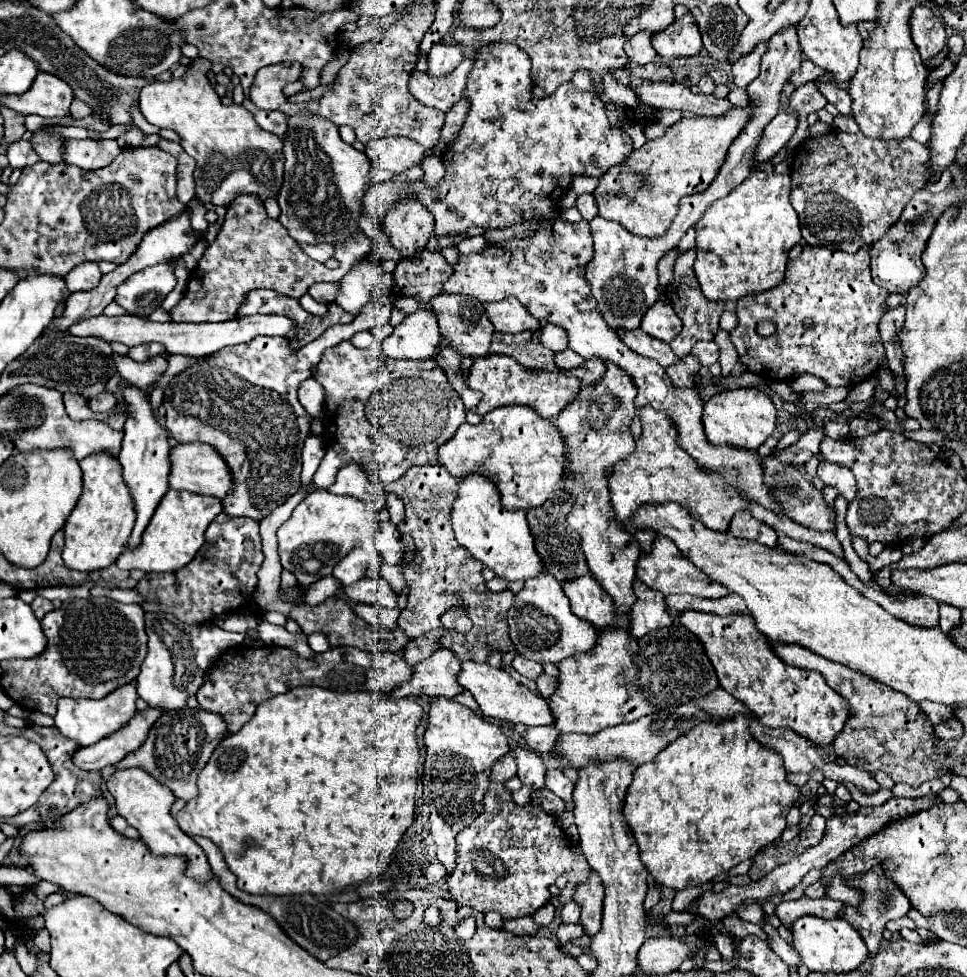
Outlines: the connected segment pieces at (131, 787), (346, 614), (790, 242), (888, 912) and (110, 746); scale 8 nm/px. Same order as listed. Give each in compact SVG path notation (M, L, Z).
M126 768L126 770L114 772L108 778L106 786L108 786L110 794L116 800L118 814L124 816L128 820L128 824L134 826L140 832L140 838L146 842L146 846L154 854L178 854L178 856L184 856L188 860L188 868L186 868L188 876L192 876L192 878L196 878L200 882L206 882L206 880L212 878L210 864L206 860L204 850L190 836L186 836L180 830L178 822L170 814L172 804L176 802L176 796L174 796L174 792L170 792L170 788L166 788L164 784L158 784L158 780L154 780L154 776L150 776L142 768Z
M328 598L326 602L322 602L320 606L314 606L314 608L310 608L304 603L296 604L294 610L290 612L290 618L294 618L304 628L304 634L310 634L310 632L328 634L332 646L356 646L356 648L370 650L370 652L400 652L410 640L400 628L390 630L390 628L374 626L374 624L362 620L360 616L356 616L350 610L350 606L344 600L338 600L338 598Z
M754 170L738 188L734 188L734 192L714 202L698 220L696 224L698 258L694 262L694 272L708 300L712 302L738 300L746 294L756 294L756 292L766 292L770 288L776 288L784 280L788 252L792 250L792 246L796 246L802 240L798 214L790 204L790 184L792 184L790 174Z
M874 868L872 872L866 872L866 874L862 874L862 876L856 876L856 878L850 880L848 884L864 890L864 902L862 902L858 908L844 906L844 908L840 910L840 916L846 918L846 920L860 932L860 936L862 936L862 940L866 942L866 948L868 948L868 952L870 952L868 958L874 958L874 954L878 954L878 944L880 944L880 940L882 940L882 932L884 932L884 928L886 928L886 922L906 916L906 912L910 910L910 902L908 902L906 896L902 896L900 888L898 888L894 882L890 882L888 878L884 878L882 868Z
M146 708L144 712L136 714L126 728L118 730L116 734L108 736L106 740L100 740L98 744L92 744L90 748L78 748L72 752L72 762L82 770L102 770L104 766L112 766L118 760L122 760L128 752L136 750L150 730L150 724L158 720L162 712L156 708Z

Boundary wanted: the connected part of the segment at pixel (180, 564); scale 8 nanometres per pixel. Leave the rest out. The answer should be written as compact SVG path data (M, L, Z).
M170 488L164 494L158 508L154 510L152 520L142 534L142 542L136 548L124 550L124 554L118 558L116 566L120 570L142 570L146 574L176 572L176 570L184 568L190 560L194 560L194 556L202 548L206 528L220 512L222 512L222 502L218 498Z

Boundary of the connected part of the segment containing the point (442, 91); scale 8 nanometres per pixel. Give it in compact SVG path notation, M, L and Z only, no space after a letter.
M464 58L460 66L450 72L448 76L426 76L424 70L414 70L410 76L410 92L416 100L420 100L426 106L434 106L442 112L448 112L450 106L454 106L462 98L462 90L466 86L468 72L472 68L474 58Z

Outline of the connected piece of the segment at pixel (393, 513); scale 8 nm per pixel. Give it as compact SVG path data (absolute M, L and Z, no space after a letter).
M388 494L388 512L390 512L390 520L398 526L404 518L404 506L402 500L398 500L398 496L394 494Z

